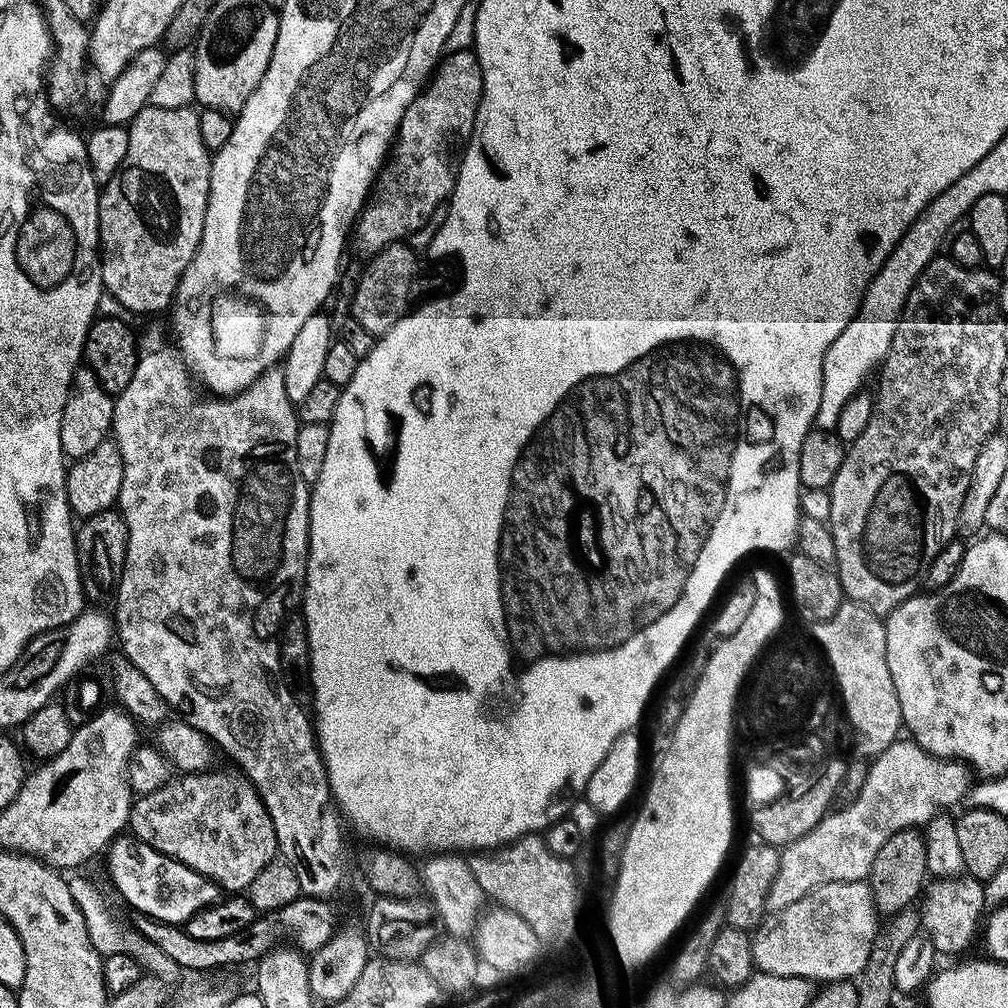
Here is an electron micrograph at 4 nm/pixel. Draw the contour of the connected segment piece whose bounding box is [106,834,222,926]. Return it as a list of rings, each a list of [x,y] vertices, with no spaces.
[[[121,834],[108,845],[108,876],[120,896],[141,916],[167,924],[187,925],[188,919],[221,899],[222,889],[190,866],[151,848],[131,834]]]

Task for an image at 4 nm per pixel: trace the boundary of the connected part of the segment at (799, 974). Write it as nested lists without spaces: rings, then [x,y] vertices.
[[[864,880],[820,885],[772,918],[755,933],[752,941],[757,969],[768,975],[813,982],[851,981],[866,966],[878,935],[875,900]]]

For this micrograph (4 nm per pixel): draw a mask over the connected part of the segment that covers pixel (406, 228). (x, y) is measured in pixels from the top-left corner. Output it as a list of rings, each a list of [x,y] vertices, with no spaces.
[[[464,49],[451,52],[441,59],[428,84],[414,98],[414,102],[406,106],[406,114],[402,114],[402,122],[398,126],[384,166],[376,173],[372,190],[356,218],[354,240],[356,236],[358,251],[375,254],[382,251],[387,244],[407,241],[419,228],[426,226],[430,214],[434,214],[434,210],[438,210],[438,206],[451,197],[452,188],[460,173],[460,159],[468,149],[468,140],[474,130],[483,85],[481,66],[475,51]]]

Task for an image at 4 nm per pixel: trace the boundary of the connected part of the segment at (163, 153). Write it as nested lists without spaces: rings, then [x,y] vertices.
[[[192,106],[178,110],[144,107],[127,125],[130,146],[122,166],[100,192],[100,273],[104,291],[118,298],[129,313],[165,311],[176,295],[180,276],[200,245],[208,209],[212,156],[203,144],[199,116]]]

